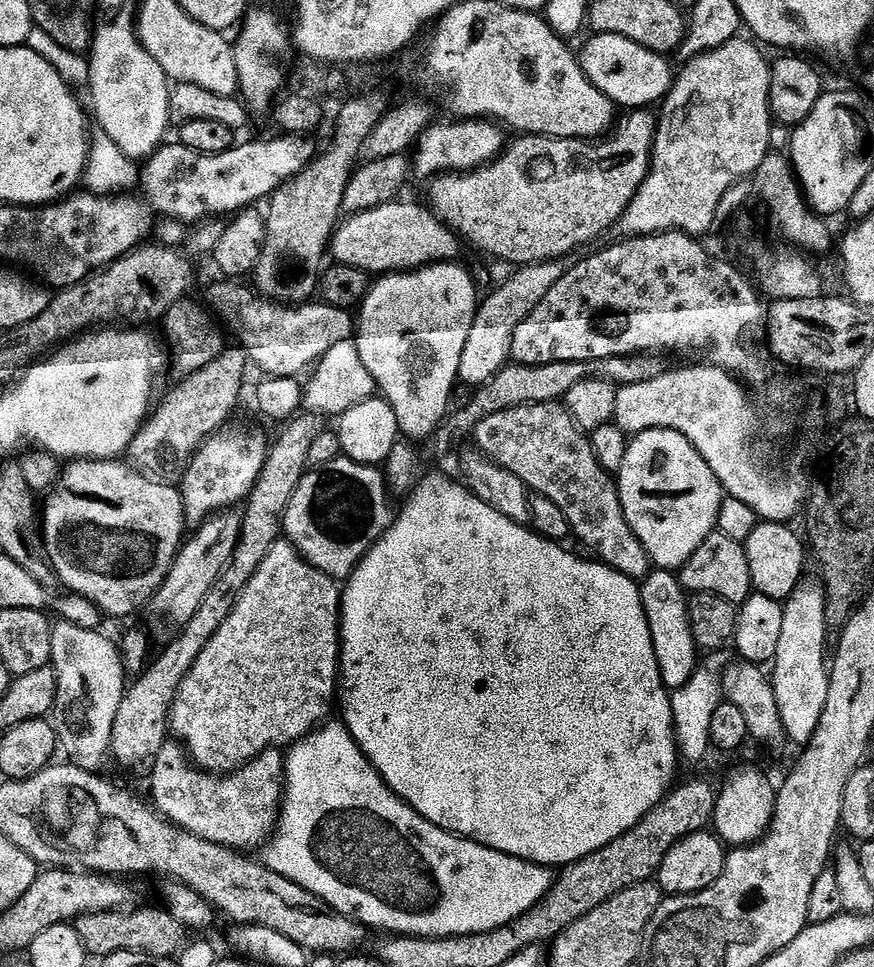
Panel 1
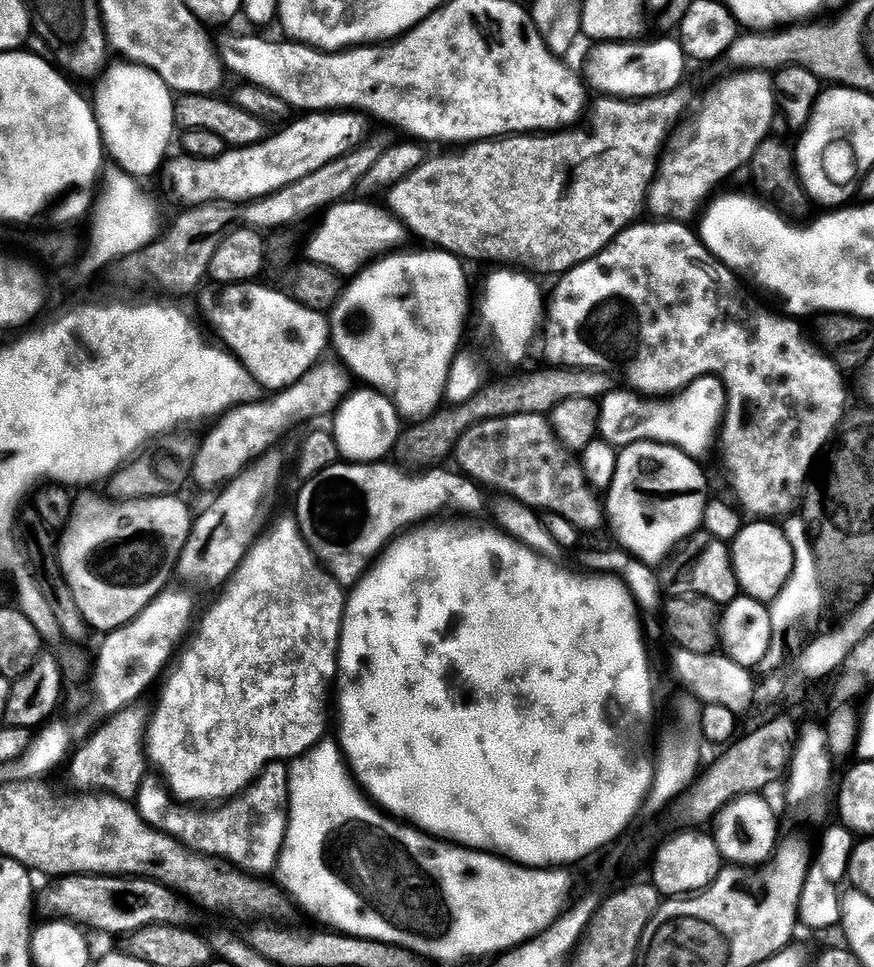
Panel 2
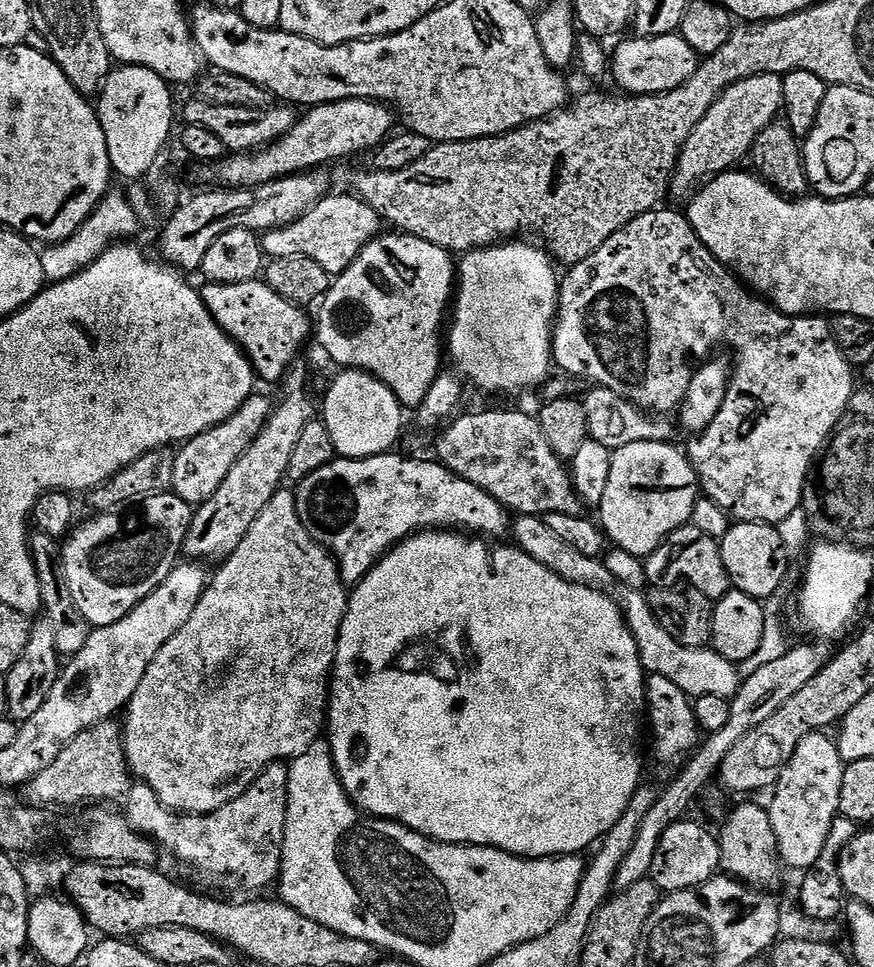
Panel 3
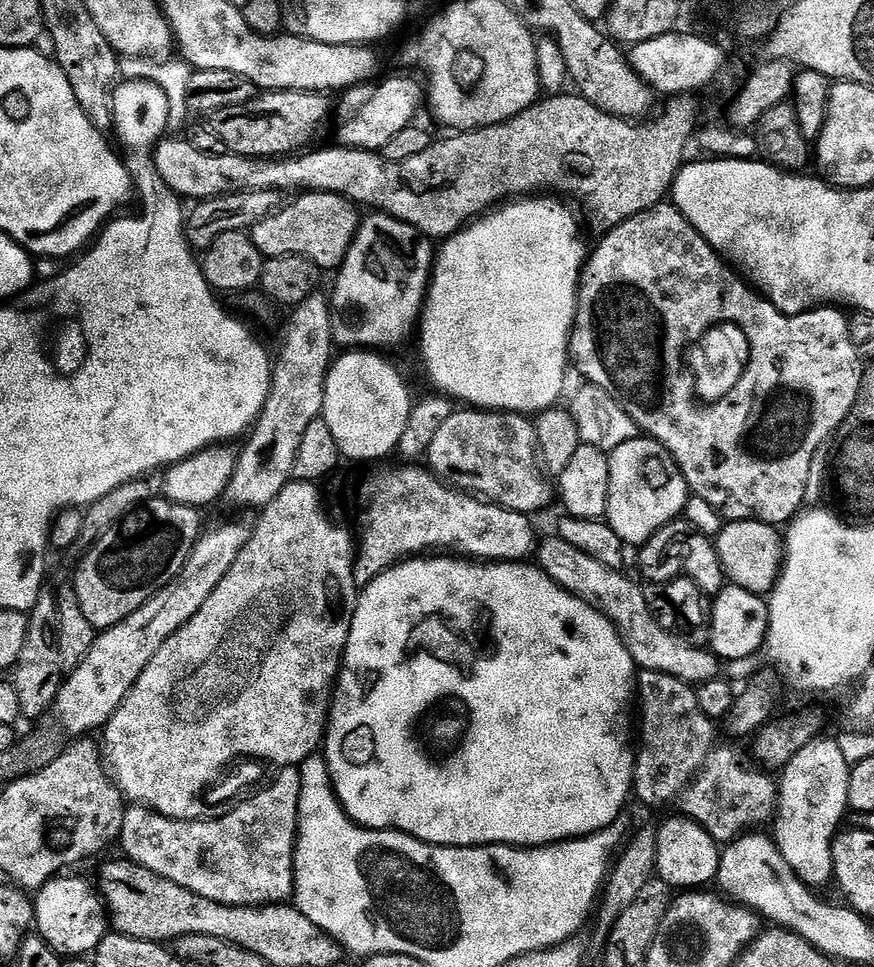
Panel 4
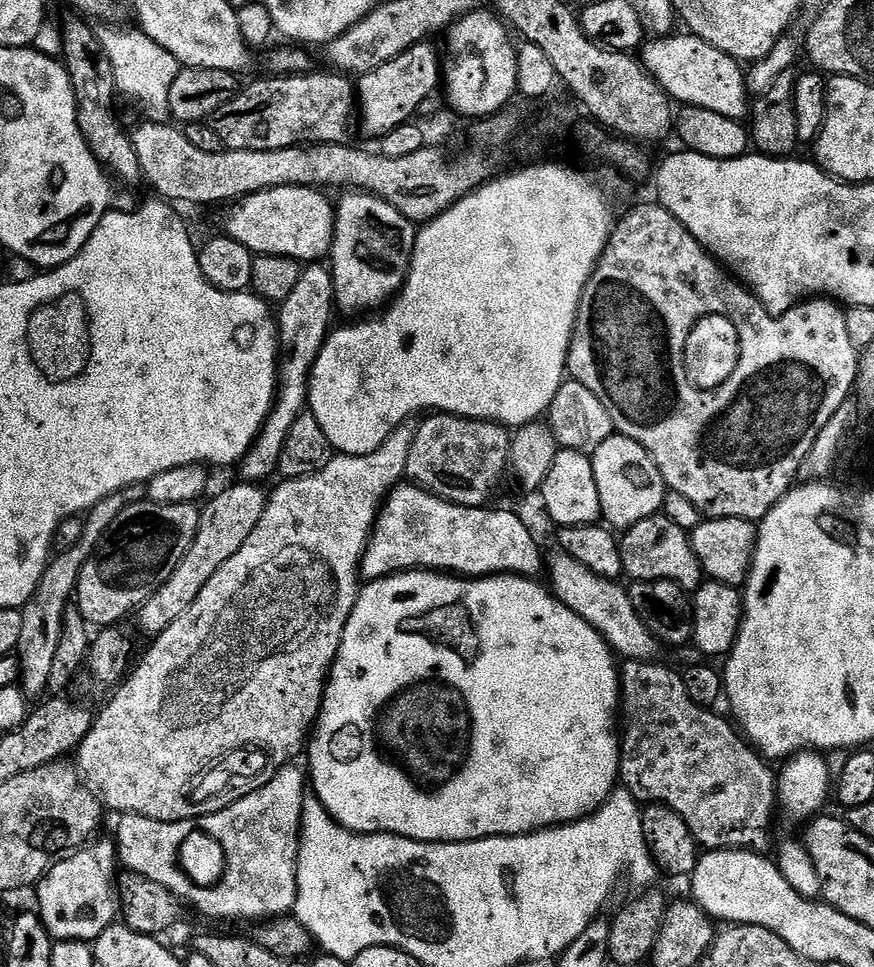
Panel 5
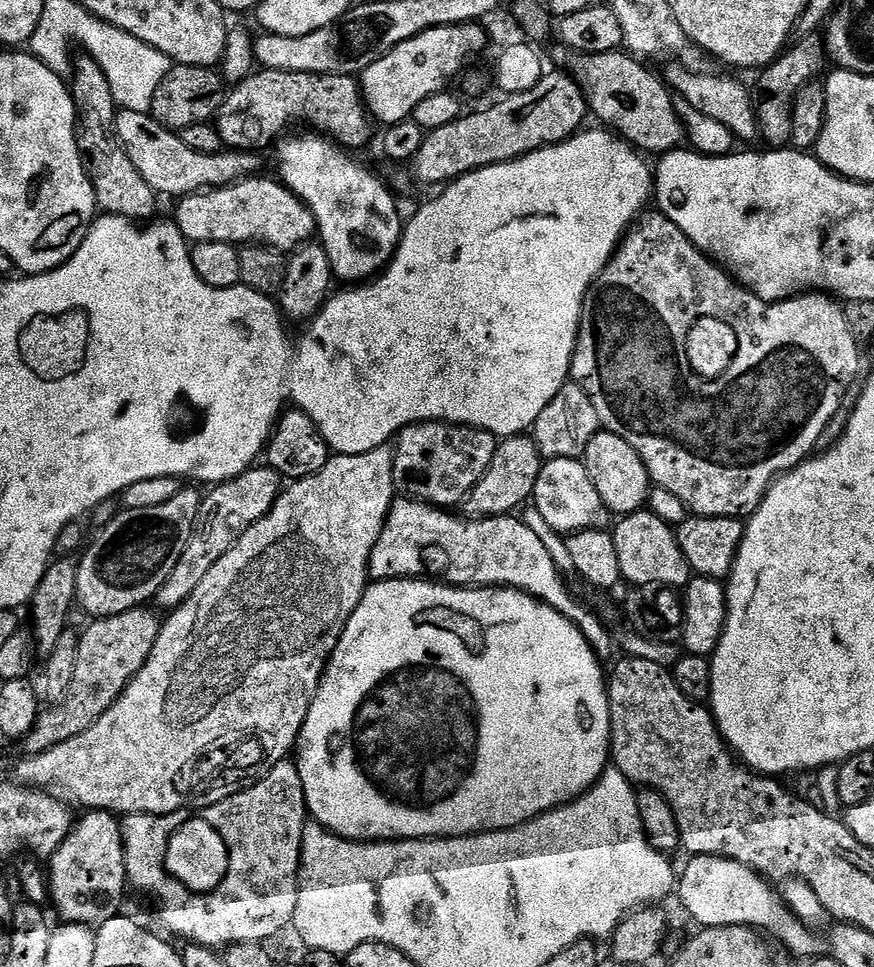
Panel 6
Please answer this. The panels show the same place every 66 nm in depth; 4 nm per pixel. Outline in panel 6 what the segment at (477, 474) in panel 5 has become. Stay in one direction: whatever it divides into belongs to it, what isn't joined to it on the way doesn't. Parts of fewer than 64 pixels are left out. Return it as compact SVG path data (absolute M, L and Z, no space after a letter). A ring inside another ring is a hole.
M421 422L409 424L403 428L394 440L392 473L396 479L397 489L405 497L423 500L425 504L434 504L437 508L451 509L451 504L463 505L468 495L474 490L492 462L498 447L497 437L484 428L470 428L467 424L450 424L447 422Z

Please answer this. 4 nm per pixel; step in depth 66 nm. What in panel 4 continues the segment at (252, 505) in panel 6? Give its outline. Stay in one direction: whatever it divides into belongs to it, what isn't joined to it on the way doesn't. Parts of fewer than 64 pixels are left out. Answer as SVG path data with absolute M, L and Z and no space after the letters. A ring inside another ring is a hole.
M220 524L203 533L187 553L188 561L177 580L169 579L123 624L105 628L95 637L92 648L73 667L68 681L56 689L54 713L68 738L80 738L101 729L139 678L149 658L177 630L196 614L214 586L230 570L238 554L248 544L249 529L240 524Z

